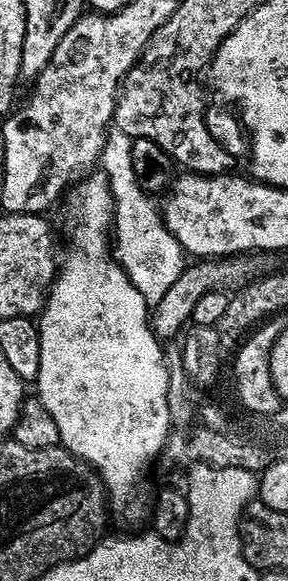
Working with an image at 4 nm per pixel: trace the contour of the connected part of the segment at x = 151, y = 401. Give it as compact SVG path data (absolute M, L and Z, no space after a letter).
M104 173L84 175L68 191L67 202L68 198L69 214L73 217L73 251L66 258L64 255L63 265L41 307L39 376L35 394L47 412L51 412L55 428L59 428L60 445L86 467L96 470L107 495L108 509L125 522L141 522L145 518L141 477L149 461L164 451L171 429L165 350L162 339L153 332L150 303L139 296L139 288L131 284L127 272L111 253L113 196Z

